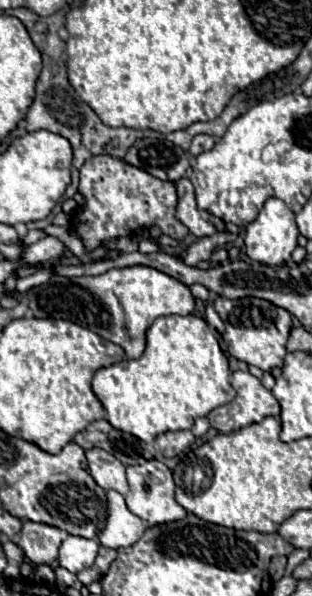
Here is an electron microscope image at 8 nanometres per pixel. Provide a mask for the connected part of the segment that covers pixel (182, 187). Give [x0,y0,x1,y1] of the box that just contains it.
[176,178,226,238]

